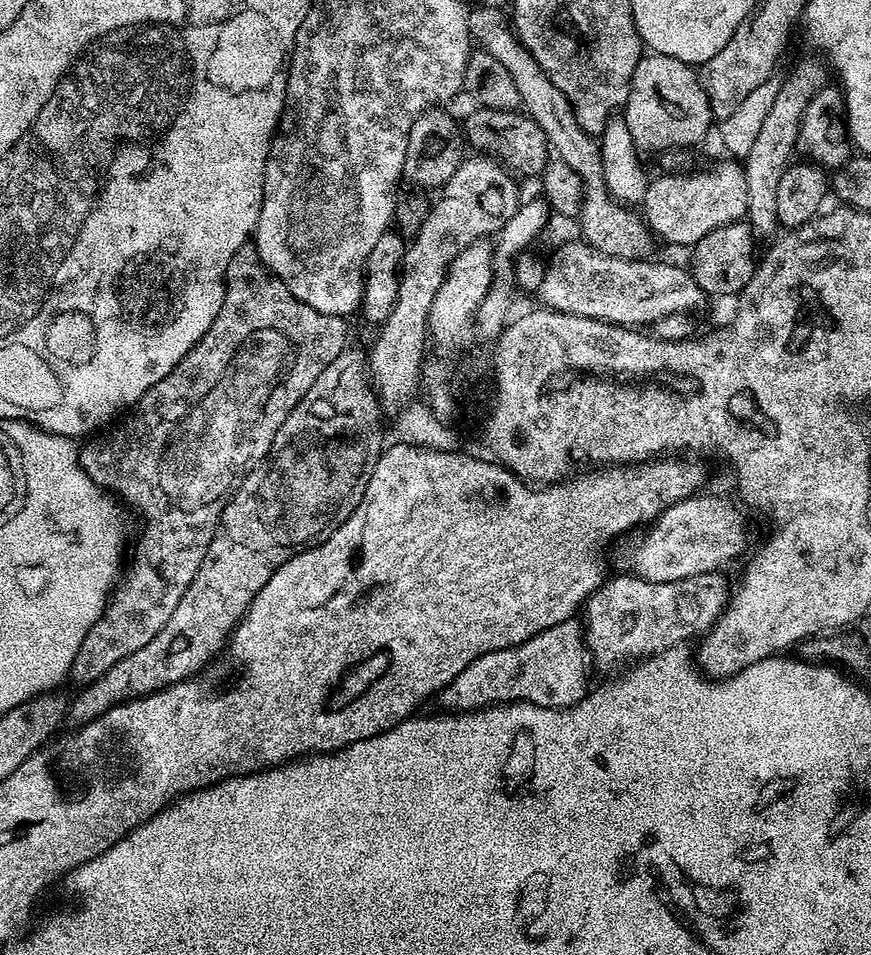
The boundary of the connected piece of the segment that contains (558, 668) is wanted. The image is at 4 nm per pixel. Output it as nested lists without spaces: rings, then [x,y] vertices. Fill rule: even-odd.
[[[573,618],[534,634],[526,642],[474,658],[458,678],[438,693],[438,701],[448,714],[475,712],[489,704],[517,702],[537,704],[543,708],[569,708],[586,695],[589,684],[584,630],[581,621]]]

